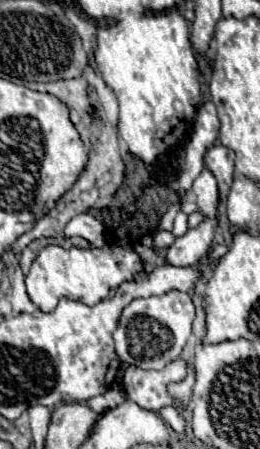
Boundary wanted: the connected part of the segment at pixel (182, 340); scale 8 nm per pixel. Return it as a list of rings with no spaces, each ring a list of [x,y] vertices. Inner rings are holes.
[[[169,291],[161,297],[147,297],[131,301],[113,333],[115,351],[123,365],[133,365],[139,369],[163,369],[169,361],[183,355],[187,339],[191,337],[191,323],[195,319],[195,307],[191,297],[183,291]]]

